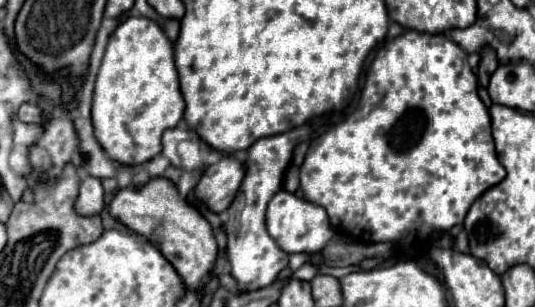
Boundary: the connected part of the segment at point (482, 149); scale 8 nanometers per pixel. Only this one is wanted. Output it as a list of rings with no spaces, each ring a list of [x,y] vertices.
[[[407,31],[403,35],[399,35],[393,41],[387,41],[375,55],[373,63],[371,63],[371,71],[366,76],[365,84],[361,93],[361,103],[356,109],[339,125],[335,125],[333,129],[329,129],[327,133],[323,133],[321,137],[313,139],[305,161],[301,165],[301,191],[303,197],[315,205],[325,207],[331,225],[335,229],[347,231],[355,237],[367,237],[365,241],[369,243],[385,243],[385,241],[393,241],[397,239],[401,233],[405,233],[407,229],[411,229],[411,225],[415,221],[425,223],[427,227],[433,227],[433,231],[449,231],[453,225],[461,225],[469,207],[473,205],[473,201],[483,195],[489,187],[497,185],[501,179],[505,177],[505,169],[497,159],[495,153],[495,145],[493,145],[493,137],[491,137],[491,117],[487,107],[483,105],[483,101],[477,95],[477,77],[473,75],[469,63],[467,63],[467,53],[453,43],[447,35],[437,33],[419,33],[419,31]]]

